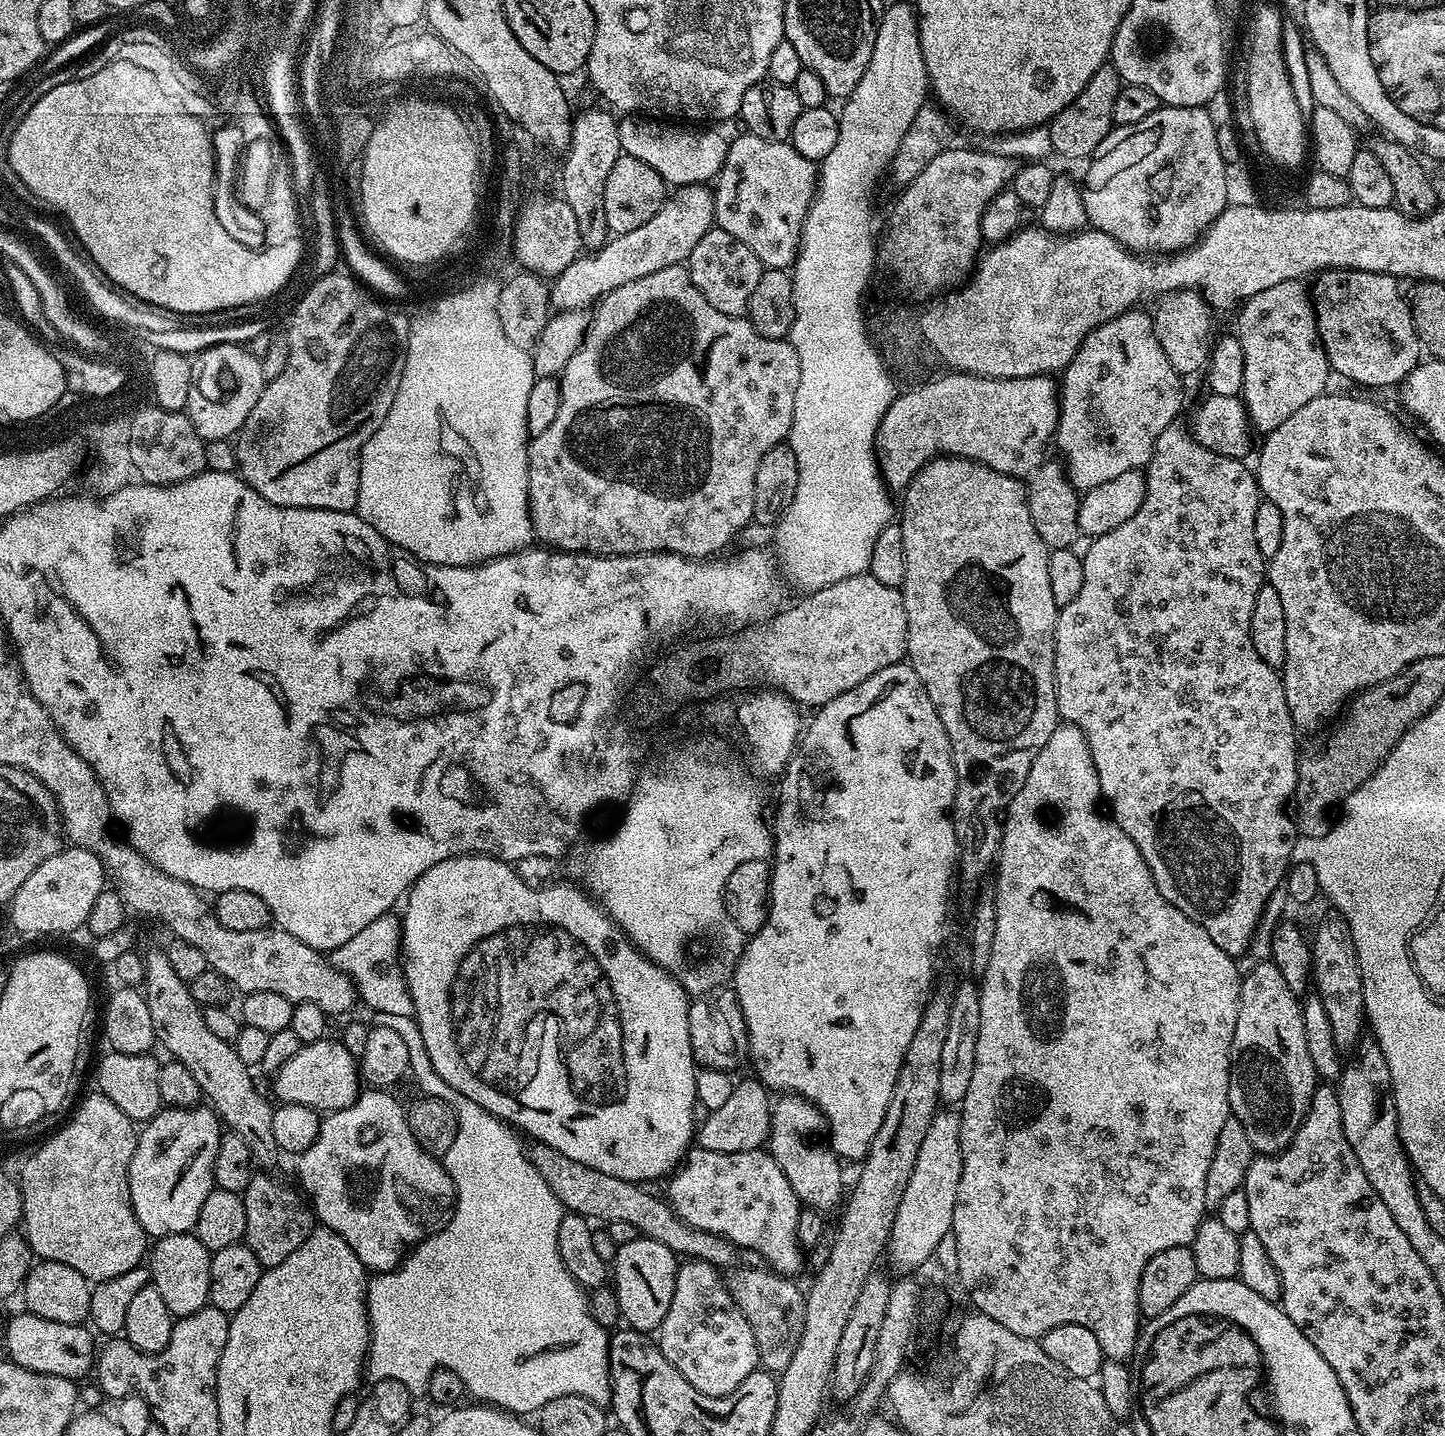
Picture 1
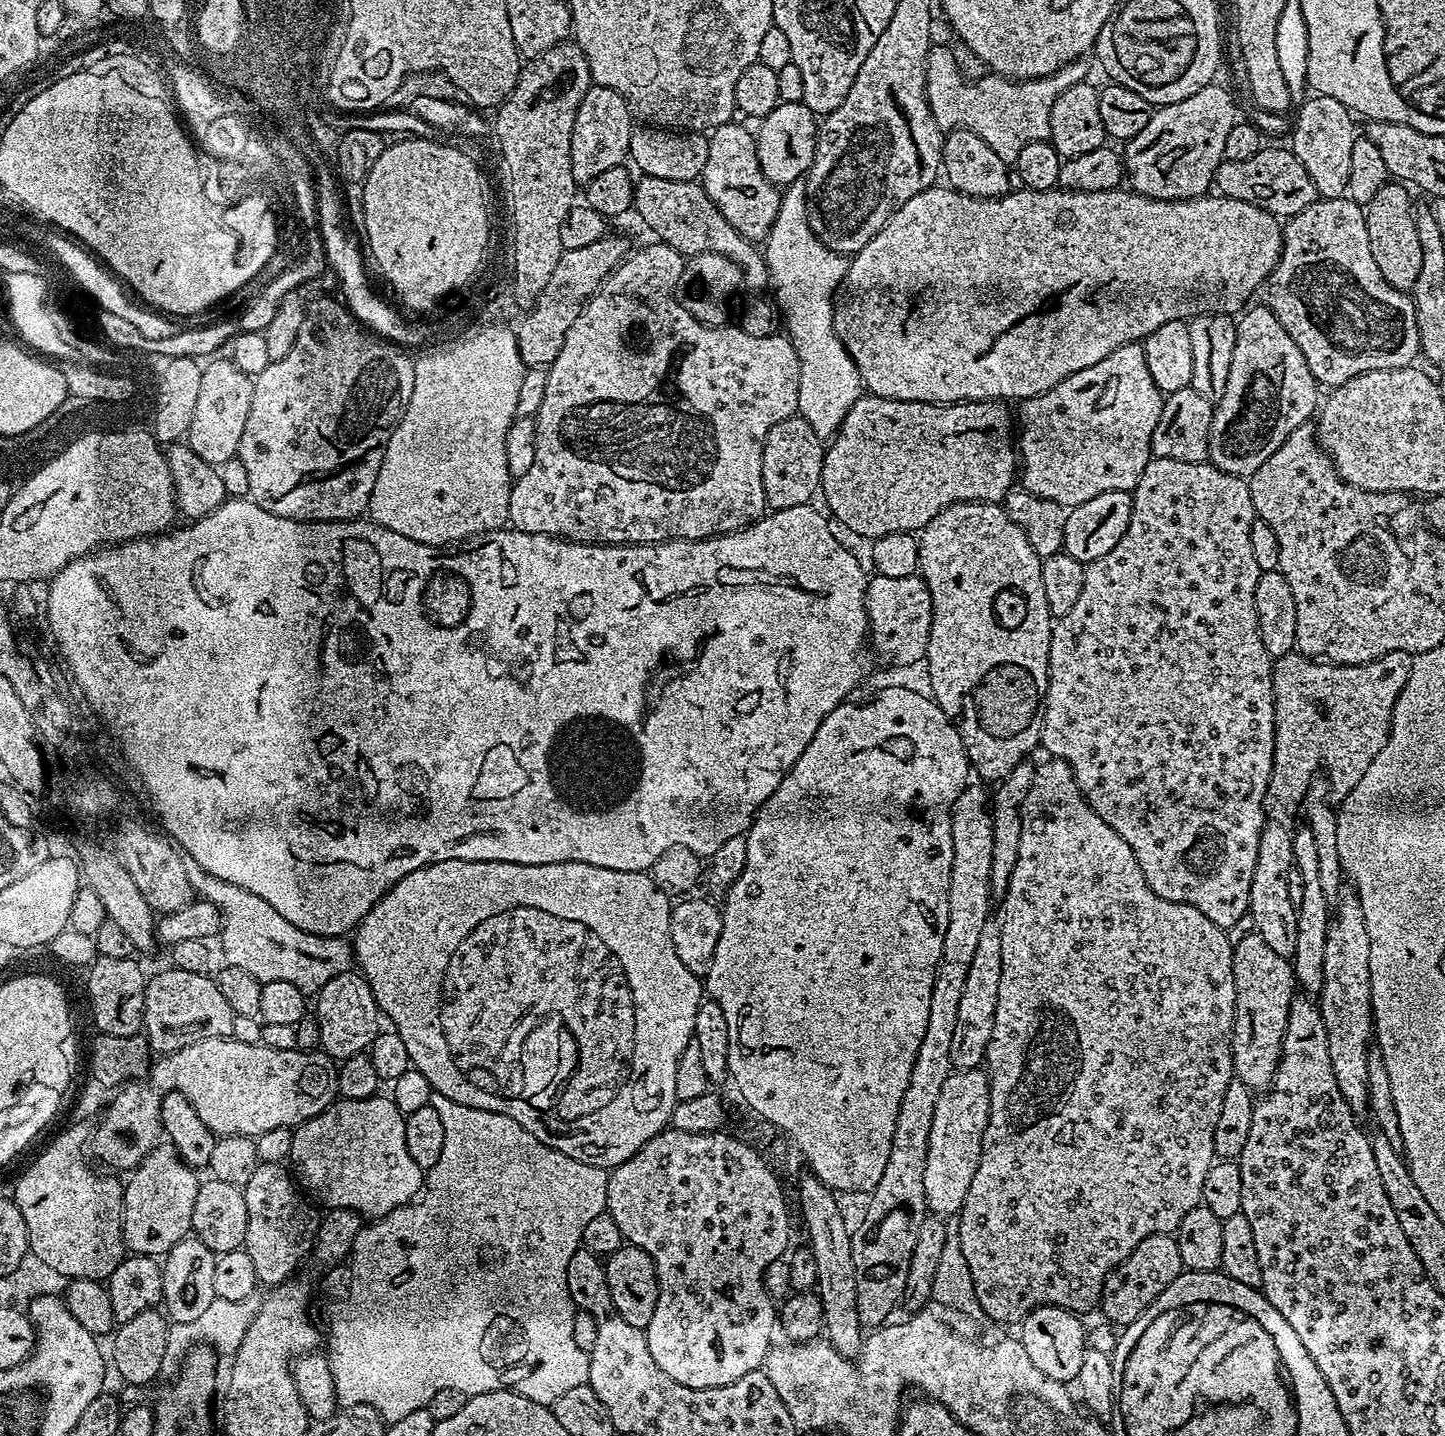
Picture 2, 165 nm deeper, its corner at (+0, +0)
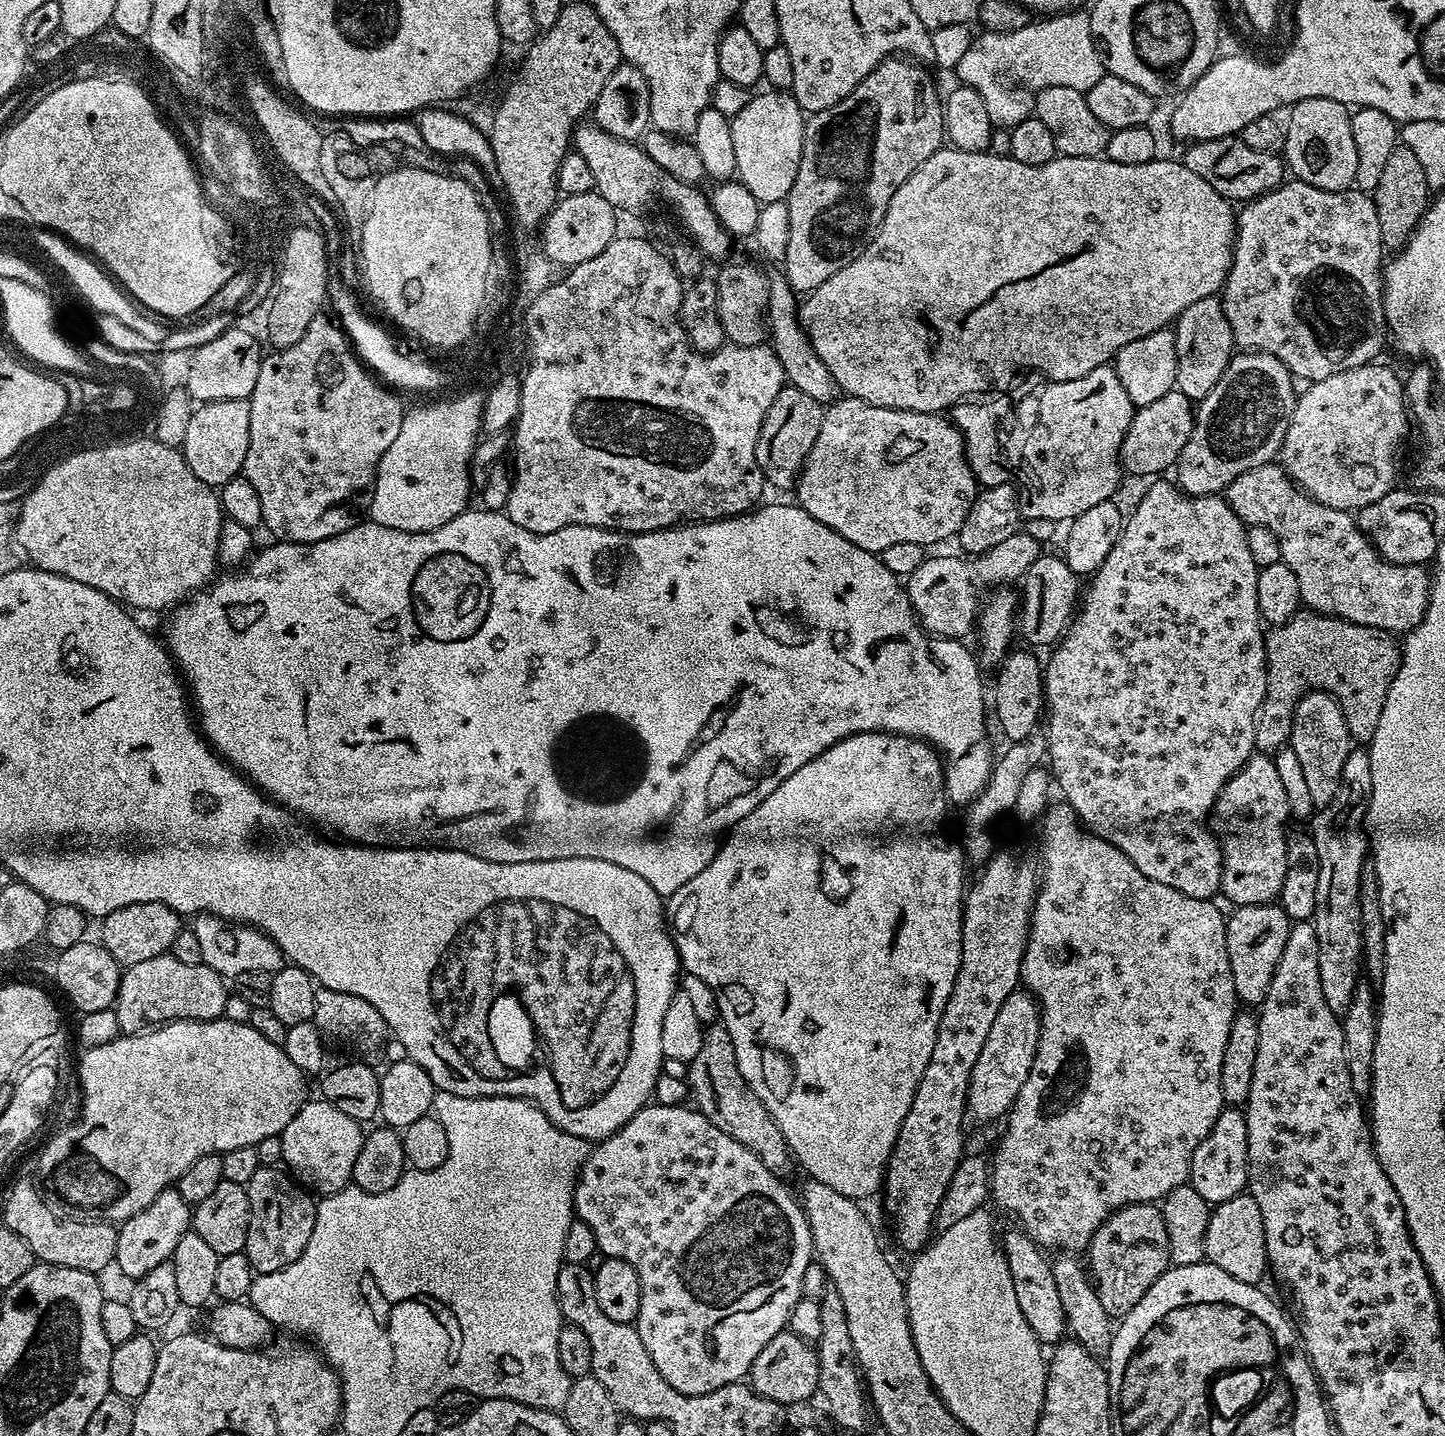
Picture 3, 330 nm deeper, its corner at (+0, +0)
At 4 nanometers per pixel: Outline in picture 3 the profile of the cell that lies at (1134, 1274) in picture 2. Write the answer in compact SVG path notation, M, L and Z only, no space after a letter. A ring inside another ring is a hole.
M1155 1203L1126 1204L1117 1208L1092 1235L1086 1249L1087 1256L1090 1279L1096 1285L1096 1293L1106 1314L1110 1318L1122 1318L1142 1302L1142 1294L1146 1294L1146 1290L1150 1290L1150 1286L1154 1286L1172 1264L1163 1211Z

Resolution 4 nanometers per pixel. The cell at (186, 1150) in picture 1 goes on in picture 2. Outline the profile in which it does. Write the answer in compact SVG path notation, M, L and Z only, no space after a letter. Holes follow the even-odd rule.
M171 1142L157 1143L140 1167L131 1169L129 1176L132 1177L124 1184L124 1243L137 1256L163 1257L192 1231L194 1198L198 1195L200 1180Z

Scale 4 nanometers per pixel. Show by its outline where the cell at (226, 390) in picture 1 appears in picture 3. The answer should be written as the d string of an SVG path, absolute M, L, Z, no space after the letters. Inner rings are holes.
M210 400L201 403L193 411L190 427L186 430L186 438L182 445L184 461L194 470L202 482L213 486L221 486L236 476L241 475L246 462L246 450L250 446L250 406L247 400Z

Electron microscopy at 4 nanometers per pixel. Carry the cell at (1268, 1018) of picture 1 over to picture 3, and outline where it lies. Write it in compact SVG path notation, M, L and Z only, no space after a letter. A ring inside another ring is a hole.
M1279 903L1241 904L1231 909L1226 920L1226 954L1230 958L1230 974L1234 974L1234 990L1236 999L1241 1005L1263 1005L1266 994L1270 990L1270 982L1274 978L1274 970L1278 970L1278 958L1282 958L1282 950L1286 950L1286 938L1290 934L1293 921L1280 909Z

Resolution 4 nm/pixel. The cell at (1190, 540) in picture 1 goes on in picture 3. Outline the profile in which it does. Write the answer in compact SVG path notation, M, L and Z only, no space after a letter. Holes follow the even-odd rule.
M1168 478L1153 479L1144 497L1137 502L1132 516L1130 512L1124 531L1118 542L1114 542L1114 550L1106 554L1106 562L1102 562L1099 570L1091 573L1092 585L1089 588L1087 585L1074 619L1051 649L1052 657L1043 665L1046 720L1048 716L1048 728L1043 729L1043 734L1048 743L1051 779L1057 789L1060 787L1064 795L1061 797L1085 829L1118 846L1118 850L1122 850L1122 854L1126 854L1126 858L1130 858L1146 878L1162 882L1162 886L1171 886L1183 896L1212 900L1215 892L1217 895L1221 891L1224 854L1209 820L1224 783L1256 752L1256 716L1266 694L1266 632L1258 610L1258 569L1254 558L1250 558L1250 546L1246 546L1248 528L1244 521L1234 514L1223 495L1188 496L1171 479L1164 479Z

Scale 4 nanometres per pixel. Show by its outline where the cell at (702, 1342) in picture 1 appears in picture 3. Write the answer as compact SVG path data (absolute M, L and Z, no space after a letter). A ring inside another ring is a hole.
M655 1102L638 1110L638 1114L634 1114L634 1118L630 1118L630 1122L623 1124L614 1135L599 1141L580 1165L572 1195L575 1219L586 1222L586 1226L594 1230L597 1249L604 1252L605 1257L625 1260L634 1266L634 1270L638 1270L642 1298L634 1327L638 1330L638 1338L642 1338L642 1346L646 1346L646 1354L650 1354L654 1366L658 1366L658 1374L662 1374L662 1378L666 1378L674 1390L687 1396L697 1396L743 1381L752 1368L754 1358L762 1354L762 1346L766 1346L774 1334L788 1328L790 1314L802 1298L803 1274L806 1266L814 1261L814 1249L804 1209L797 1197L795 1200L788 1193L784 1184L785 1181L768 1170L746 1146L718 1130L695 1107Z

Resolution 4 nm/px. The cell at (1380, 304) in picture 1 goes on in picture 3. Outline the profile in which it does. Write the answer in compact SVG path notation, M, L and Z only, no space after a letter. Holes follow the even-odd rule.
M1292 178L1280 185L1279 188L1262 194L1256 200L1247 201L1244 208L1235 213L1236 234L1232 245L1232 265L1228 277L1224 280L1222 289L1222 303L1224 313L1230 322L1232 342L1237 349L1251 350L1254 352L1269 352L1278 358L1291 370L1297 381L1311 382L1330 378L1330 374L1338 374L1342 370L1357 368L1363 364L1371 364L1384 348L1384 343L1389 343L1390 329L1388 319L1384 317L1384 278L1382 269L1386 263L1386 249L1382 242L1382 234L1378 230L1378 210L1376 201L1369 193L1359 190L1346 192L1331 192L1318 190L1306 182Z

